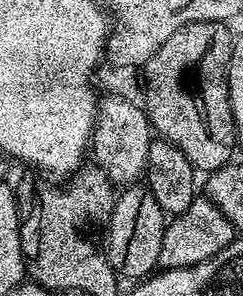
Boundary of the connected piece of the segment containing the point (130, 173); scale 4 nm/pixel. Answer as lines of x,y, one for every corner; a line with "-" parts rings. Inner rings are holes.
102,95
98,99
97,116
93,119
91,156
97,159
94,160
96,167
107,174
114,186
133,186
144,177
150,143
149,118
140,103
132,104
125,96

